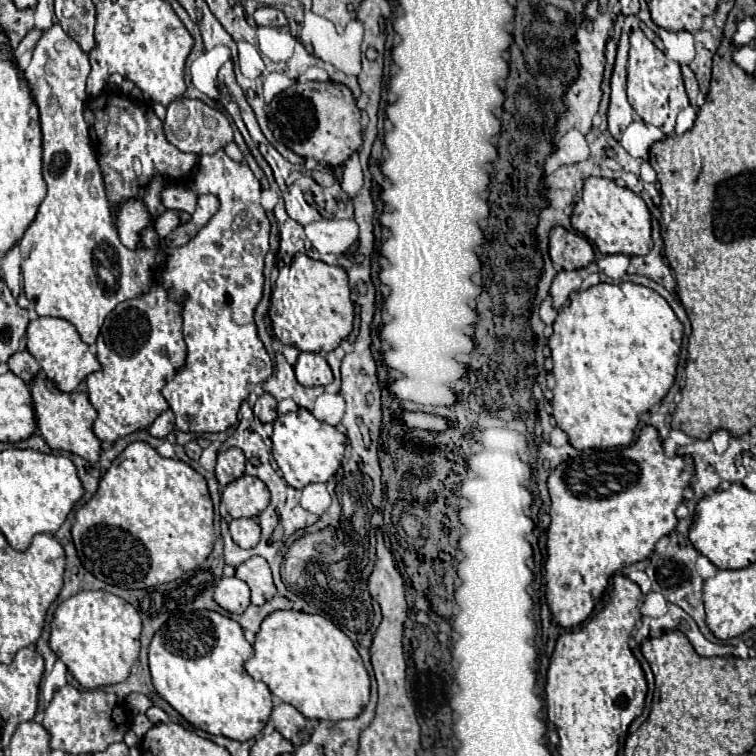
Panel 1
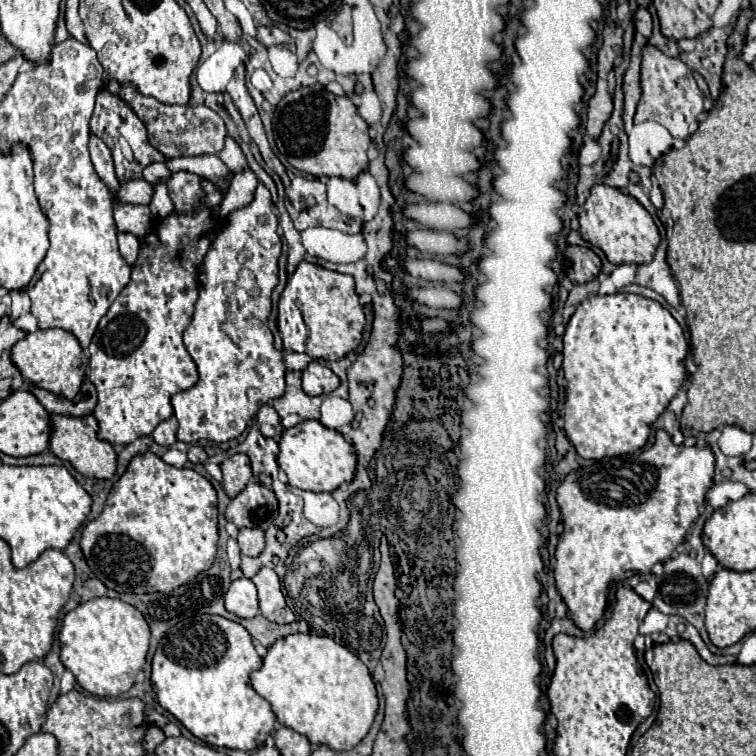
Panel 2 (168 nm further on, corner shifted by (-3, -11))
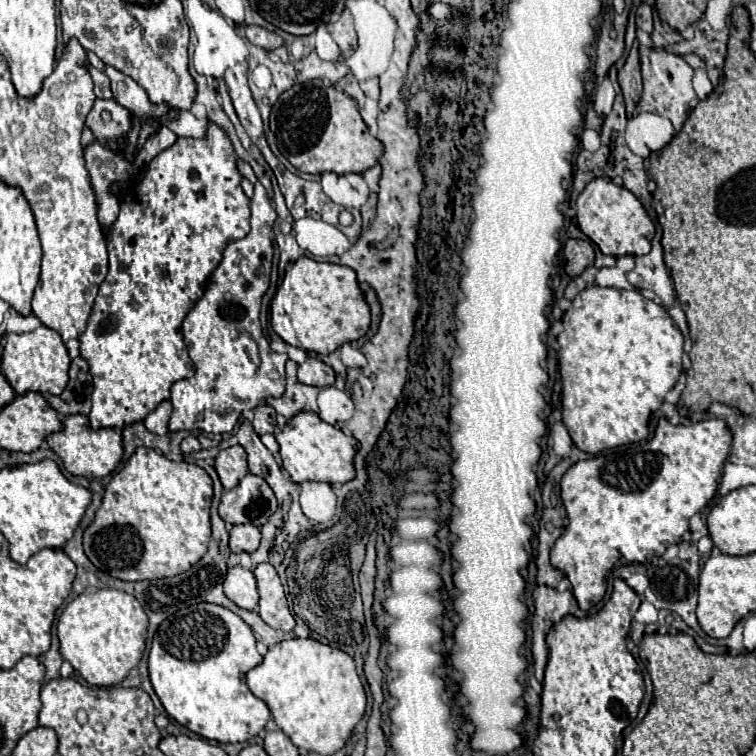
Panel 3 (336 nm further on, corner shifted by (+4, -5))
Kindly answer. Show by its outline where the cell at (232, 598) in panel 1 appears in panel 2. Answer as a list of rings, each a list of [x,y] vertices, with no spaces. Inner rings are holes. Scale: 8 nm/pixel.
[[[244,576],[240,580],[234,580],[224,596],[224,606],[238,618],[254,618],[258,614],[258,598],[252,580]]]

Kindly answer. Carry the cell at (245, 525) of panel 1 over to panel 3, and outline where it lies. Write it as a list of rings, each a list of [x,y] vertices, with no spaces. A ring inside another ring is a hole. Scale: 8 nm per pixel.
[[[241,524],[241,526],[233,526],[231,528],[231,538],[229,538],[229,546],[235,554],[239,552],[255,552],[259,548],[259,540],[261,534],[255,526],[251,524]]]

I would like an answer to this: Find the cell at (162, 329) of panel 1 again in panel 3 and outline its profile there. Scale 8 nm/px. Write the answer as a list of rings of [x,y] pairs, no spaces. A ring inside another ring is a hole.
[[[209,120],[205,138],[177,138],[173,146],[169,146],[167,150],[159,152],[145,168],[145,176],[141,180],[137,180],[133,186],[125,188],[121,198],[119,198],[119,216],[117,220],[109,226],[109,230],[105,232],[105,244],[107,244],[107,252],[109,252],[109,272],[103,280],[103,284],[99,286],[99,294],[95,298],[89,322],[87,322],[87,330],[79,336],[81,342],[81,356],[89,362],[91,374],[93,374],[93,408],[89,412],[89,422],[93,430],[99,428],[123,428],[129,422],[139,422],[143,420],[149,412],[155,410],[157,404],[161,404],[163,400],[169,398],[169,388],[173,386],[173,382],[181,380],[181,378],[189,378],[193,376],[193,362],[185,350],[185,342],[181,336],[181,324],[183,318],[187,316],[187,312],[195,306],[195,302],[203,296],[205,290],[205,280],[209,278],[209,274],[219,266],[221,258],[223,258],[223,250],[229,242],[239,240],[243,236],[249,234],[249,198],[245,196],[243,188],[241,188],[241,180],[243,174],[237,168],[237,154],[233,150],[233,144],[229,140],[229,136],[225,134],[225,130],[221,126],[217,126],[215,122]]]

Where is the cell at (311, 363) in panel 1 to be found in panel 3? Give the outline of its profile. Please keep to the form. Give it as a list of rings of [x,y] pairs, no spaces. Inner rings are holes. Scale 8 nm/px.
[[[309,356],[299,366],[299,380],[309,386],[331,386],[335,382],[335,372],[331,366],[327,366],[319,358]]]

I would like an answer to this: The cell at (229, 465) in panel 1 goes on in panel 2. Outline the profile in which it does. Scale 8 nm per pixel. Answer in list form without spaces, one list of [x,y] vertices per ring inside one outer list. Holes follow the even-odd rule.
[[[234,454],[232,458],[224,460],[222,464],[222,488],[224,492],[234,498],[238,492],[246,488],[246,484],[252,480],[252,470],[250,470],[250,460],[244,454]]]

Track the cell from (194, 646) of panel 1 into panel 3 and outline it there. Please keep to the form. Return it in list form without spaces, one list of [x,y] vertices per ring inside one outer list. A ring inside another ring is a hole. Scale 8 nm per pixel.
[[[193,604],[161,622],[149,652],[149,676],[155,694],[159,696],[167,714],[175,718],[181,726],[193,730],[207,740],[235,744],[255,738],[271,718],[267,704],[253,696],[245,682],[245,674],[263,662],[263,656],[257,652],[255,644],[257,640],[253,636],[253,630],[237,614],[217,604]]]

